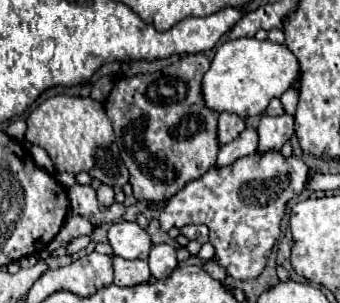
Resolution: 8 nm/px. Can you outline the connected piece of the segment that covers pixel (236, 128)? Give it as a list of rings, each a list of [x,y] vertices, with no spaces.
[[[226,112],[220,114],[220,118],[218,118],[218,142],[220,142],[220,146],[232,142],[242,130],[244,130],[244,120],[240,116],[226,114]]]

